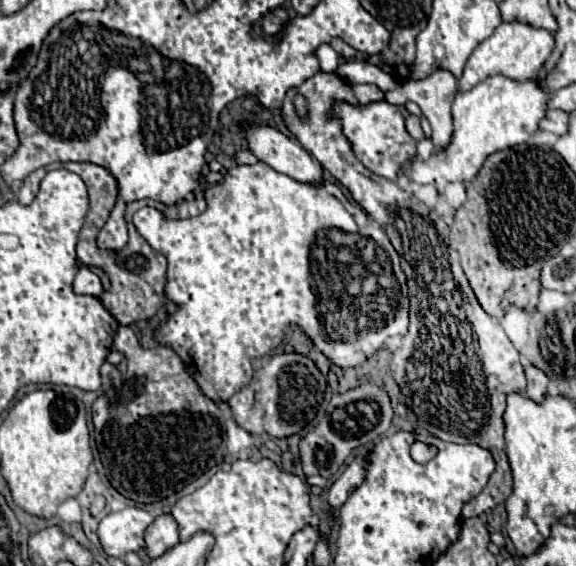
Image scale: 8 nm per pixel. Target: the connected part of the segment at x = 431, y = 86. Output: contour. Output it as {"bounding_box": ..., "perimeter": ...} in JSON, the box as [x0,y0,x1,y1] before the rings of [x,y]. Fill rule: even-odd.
{"bounding_box":[385,70,457,152],"perimeter":[[[437,70],[433,72],[429,78],[425,80],[407,80],[405,84],[397,86],[395,90],[391,92],[385,92],[385,100],[389,104],[401,104],[401,102],[407,102],[407,100],[413,100],[423,116],[431,122],[431,142],[435,146],[435,152],[441,152],[443,148],[447,148],[447,144],[451,142],[451,136],[453,136],[453,120],[451,120],[451,104],[453,104],[453,98],[457,94],[457,80],[453,78],[451,72],[447,70]]]}

